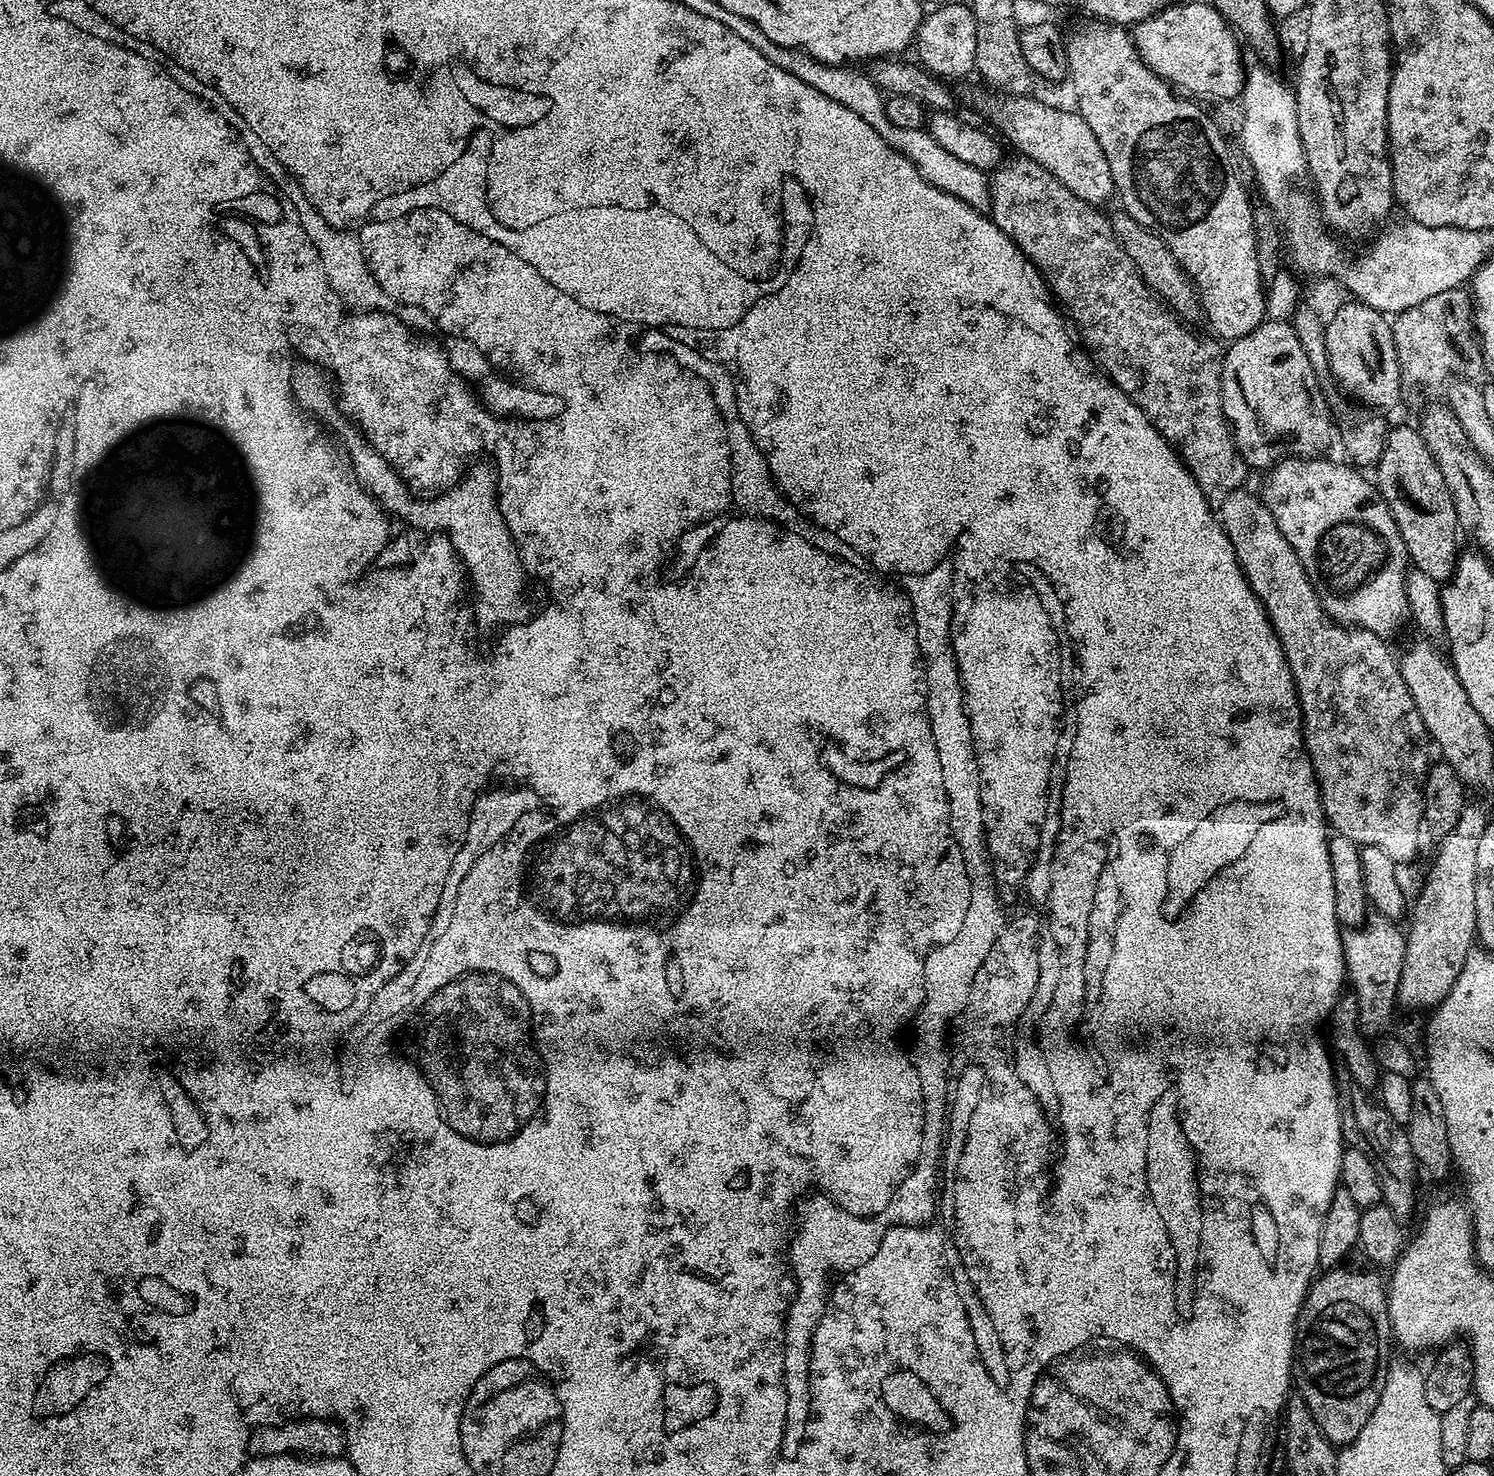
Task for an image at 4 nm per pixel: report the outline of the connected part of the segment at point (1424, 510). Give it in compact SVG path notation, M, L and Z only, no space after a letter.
M1408 424L1389 427L1386 446L1382 458L1374 466L1375 472L1376 491L1386 502L1398 526L1398 534L1402 534L1402 542L1406 542L1411 567L1422 570L1439 586L1451 580L1458 559L1454 502L1440 467L1413 425L1412 428Z

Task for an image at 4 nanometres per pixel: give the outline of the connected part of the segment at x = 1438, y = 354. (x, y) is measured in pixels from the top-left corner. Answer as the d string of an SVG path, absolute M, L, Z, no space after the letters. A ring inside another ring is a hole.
M1467 287L1442 290L1442 294L1434 294L1434 298L1426 298L1426 302L1418 302L1418 306L1410 306L1410 310L1399 313L1391 321L1394 334L1394 346L1398 350L1400 374L1405 385L1425 384L1432 388L1440 384L1456 368L1456 344L1444 325L1444 316L1464 316L1473 311L1474 301Z

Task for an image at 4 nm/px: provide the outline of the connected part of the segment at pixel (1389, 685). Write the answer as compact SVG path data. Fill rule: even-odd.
M1247 487L1238 489L1226 502L1218 505L1218 519L1224 528L1226 538L1230 538L1230 546L1234 546L1234 554L1240 563L1242 574L1246 578L1248 588L1254 590L1254 594L1260 599L1260 605L1266 610L1268 620L1276 631L1278 642L1284 651L1286 662L1290 666L1292 681L1296 683L1296 696L1300 700L1299 713L1302 717L1302 727L1304 730L1304 745L1308 751L1308 756L1312 760L1312 769L1316 775L1316 781L1320 787L1320 807L1324 810L1324 819L1328 821L1331 831L1337 836L1350 838L1356 844L1363 847L1378 847L1383 853L1388 854L1397 865L1408 864L1416 856L1416 851L1420 848L1420 826L1425 823L1424 818L1424 783L1430 767L1428 752L1424 749L1426 744L1426 729L1418 710L1414 706L1414 698L1406 686L1406 682L1400 673L1400 665L1397 657L1392 657L1392 652L1387 648L1385 641L1372 632L1367 632L1364 628L1347 628L1344 626L1334 626L1327 612L1320 605L1320 599L1316 593L1316 587L1312 585L1311 578L1306 574L1302 562L1298 562L1298 554L1286 542L1282 530L1274 522L1270 510L1266 507L1263 499L1252 492L1248 492Z

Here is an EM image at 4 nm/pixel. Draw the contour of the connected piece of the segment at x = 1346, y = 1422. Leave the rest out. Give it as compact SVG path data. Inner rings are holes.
M1337 1266L1321 1271L1319 1273L1321 1276L1318 1277L1319 1275L1317 1275L1309 1283L1308 1293L1304 1295L1304 1305L1300 1308L1300 1317L1296 1323L1296 1351L1294 1353L1295 1387L1300 1387L1297 1388L1299 1396L1306 1402L1306 1406L1310 1406L1310 1414L1314 1414L1314 1422L1318 1422L1322 1434L1333 1446L1346 1446L1350 1442L1354 1442L1354 1438L1358 1438L1362 1426L1366 1426L1366 1422L1370 1422L1370 1414L1374 1414L1374 1406L1378 1406L1378 1398L1382 1398L1382 1386L1386 1386L1386 1374L1390 1367L1390 1357L1393 1355L1391 1352L1394 1340L1392 1323L1388 1317L1386 1284L1383 1279L1380 1281L1378 1274L1380 1272L1376 1270L1370 1270L1374 1272L1363 1272L1360 1268L1344 1267Z

